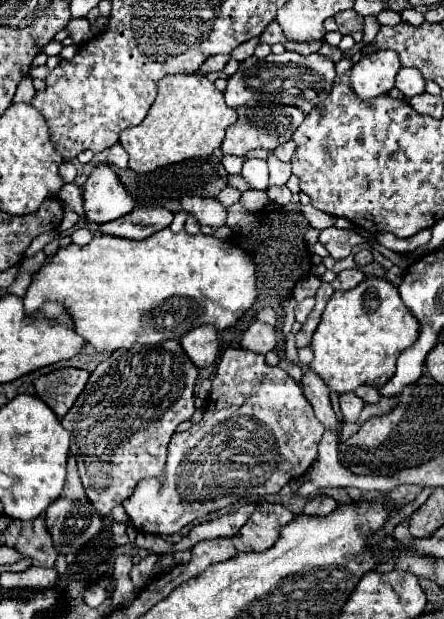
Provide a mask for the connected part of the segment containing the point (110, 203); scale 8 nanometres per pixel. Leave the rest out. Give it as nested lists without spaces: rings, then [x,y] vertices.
[[[107,163],[93,167],[81,191],[85,219],[93,225],[103,225],[107,221],[119,219],[135,207],[133,197],[123,189],[117,175]]]

